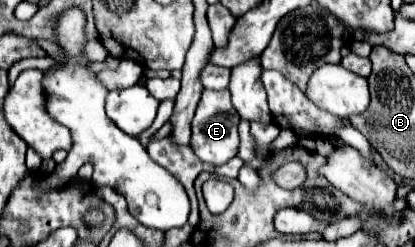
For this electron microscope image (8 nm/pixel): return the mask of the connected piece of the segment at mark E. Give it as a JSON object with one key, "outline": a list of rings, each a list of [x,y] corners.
{"outline":[[[203,90],[201,102],[197,106],[195,118],[193,118],[193,136],[191,136],[191,148],[195,152],[195,156],[203,162],[209,164],[225,164],[227,160],[231,160],[237,154],[239,148],[239,132],[237,132],[237,124],[239,124],[239,116],[237,110],[233,108],[231,100],[229,100],[229,90]]]}

